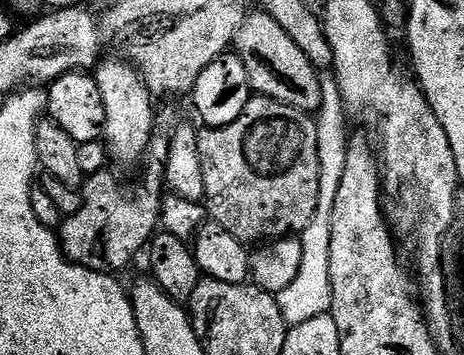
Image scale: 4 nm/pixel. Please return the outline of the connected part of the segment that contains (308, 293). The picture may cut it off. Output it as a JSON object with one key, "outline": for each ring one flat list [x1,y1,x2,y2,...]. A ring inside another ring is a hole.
{"outline":[[325,77,321,80,321,109,316,112,317,136,319,137,319,205,311,225,301,232,299,238,303,245,303,265,299,274,287,289,276,292,279,313,289,327,303,325,311,317,327,315,333,309,333,290,331,289,331,209,335,209,335,193,339,193,339,181,343,181,343,169,347,165,347,149,351,140,349,126,351,120,341,100,341,90,336,78]]}

